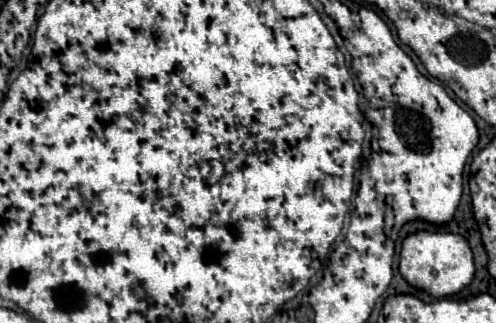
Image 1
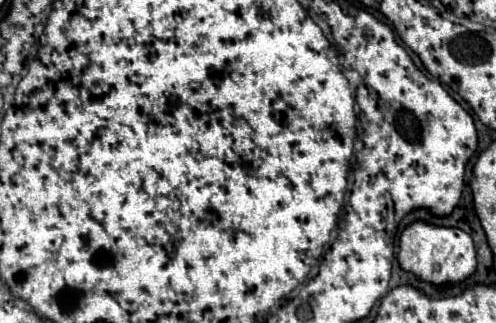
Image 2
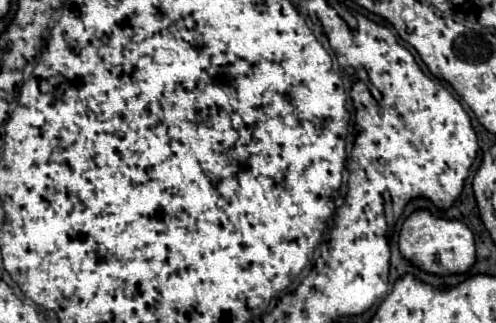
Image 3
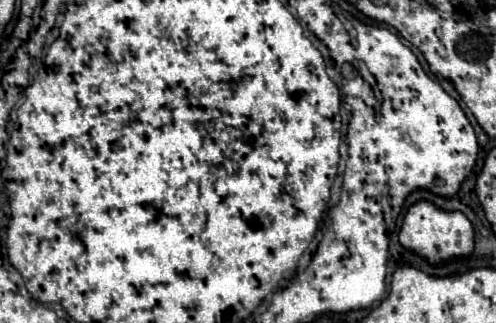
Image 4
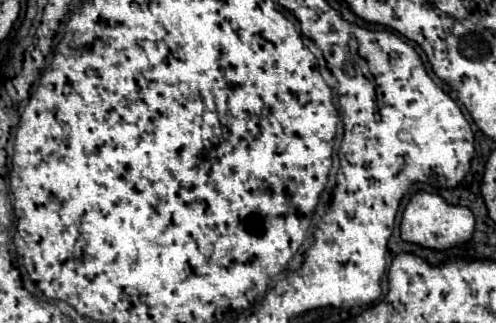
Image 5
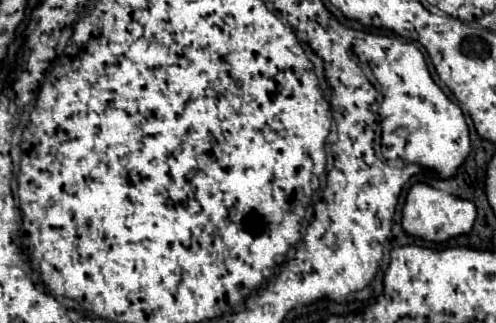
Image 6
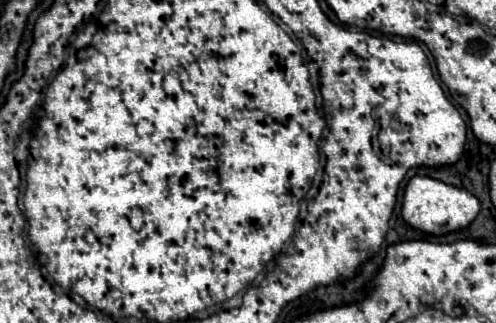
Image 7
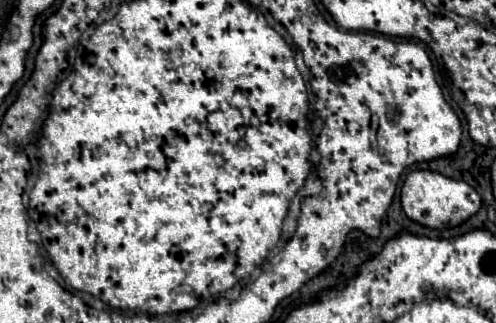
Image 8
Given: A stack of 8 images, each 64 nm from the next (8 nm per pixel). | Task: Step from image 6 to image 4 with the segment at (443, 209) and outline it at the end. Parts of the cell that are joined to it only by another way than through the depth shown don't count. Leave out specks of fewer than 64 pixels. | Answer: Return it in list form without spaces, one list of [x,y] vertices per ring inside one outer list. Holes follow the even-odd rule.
[[[426,200],[410,206],[398,238],[406,250],[426,258],[432,266],[440,266],[444,260],[452,258],[470,258],[474,250],[474,230],[470,220],[462,212],[444,212]]]

